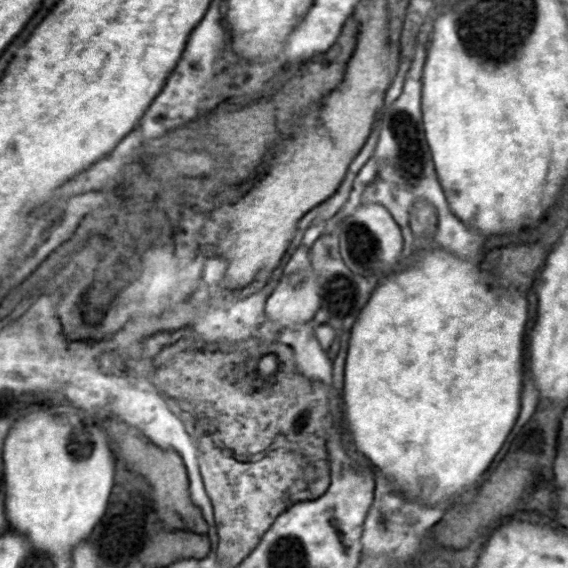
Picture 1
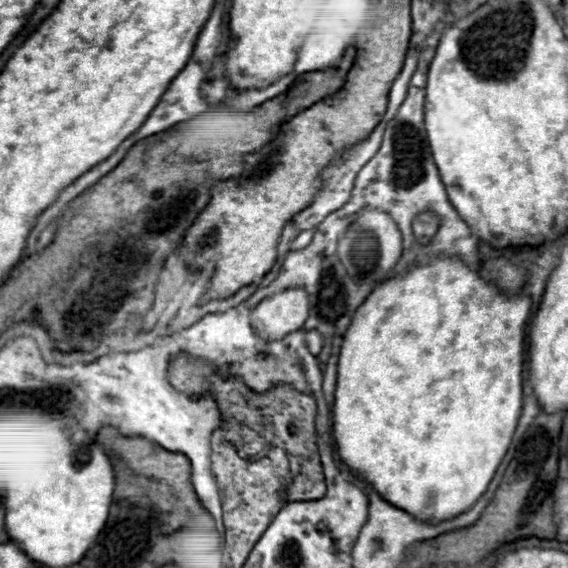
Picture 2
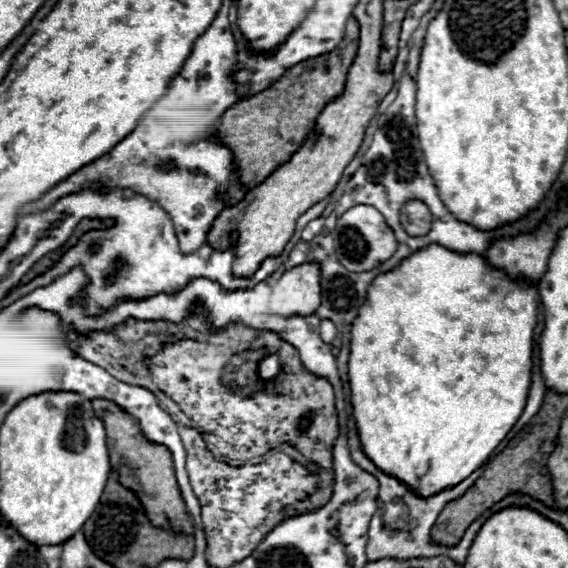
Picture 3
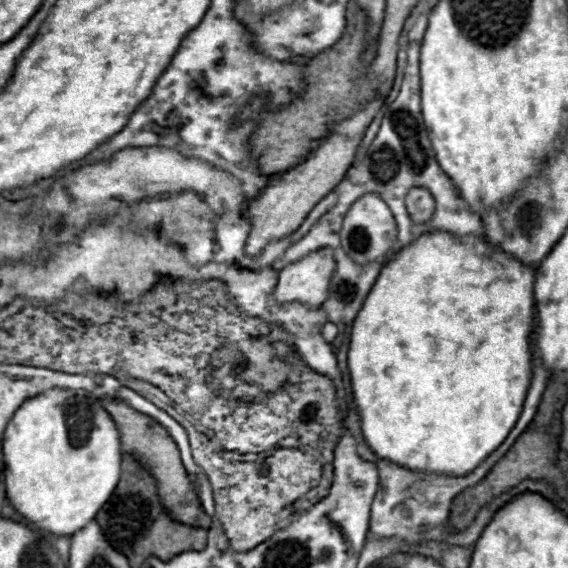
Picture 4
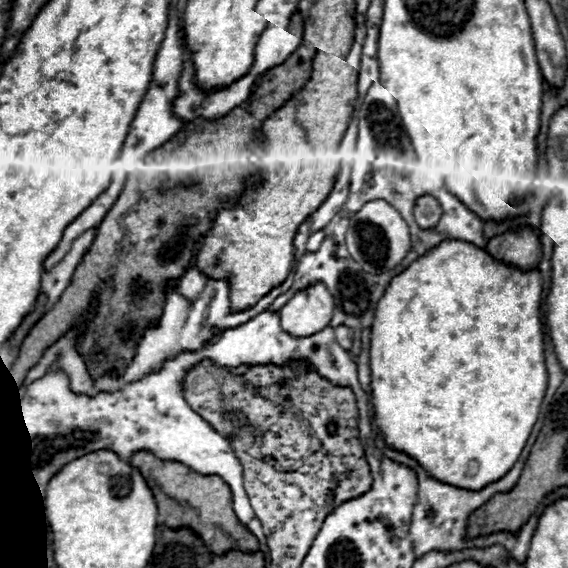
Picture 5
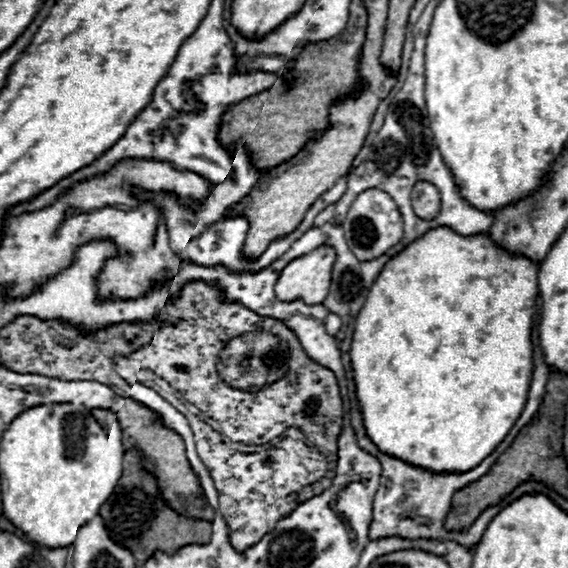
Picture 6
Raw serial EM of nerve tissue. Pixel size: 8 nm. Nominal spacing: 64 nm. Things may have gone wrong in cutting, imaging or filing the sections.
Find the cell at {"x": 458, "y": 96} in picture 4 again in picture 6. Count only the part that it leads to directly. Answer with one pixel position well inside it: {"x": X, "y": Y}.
{"x": 504, "y": 69}

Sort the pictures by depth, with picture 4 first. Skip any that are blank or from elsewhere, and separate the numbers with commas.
4, 6, 3, 1, 5, 2

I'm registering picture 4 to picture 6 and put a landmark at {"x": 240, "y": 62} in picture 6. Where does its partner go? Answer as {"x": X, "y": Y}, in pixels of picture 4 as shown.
{"x": 244, "y": 53}

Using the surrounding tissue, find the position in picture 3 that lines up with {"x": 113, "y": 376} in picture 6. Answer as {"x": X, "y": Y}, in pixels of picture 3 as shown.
{"x": 117, "y": 361}

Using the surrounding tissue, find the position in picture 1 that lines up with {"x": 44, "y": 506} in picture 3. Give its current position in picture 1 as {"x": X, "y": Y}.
{"x": 53, "y": 507}

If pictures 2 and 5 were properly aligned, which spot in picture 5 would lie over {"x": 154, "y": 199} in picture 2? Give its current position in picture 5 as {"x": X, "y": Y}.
{"x": 158, "y": 228}

